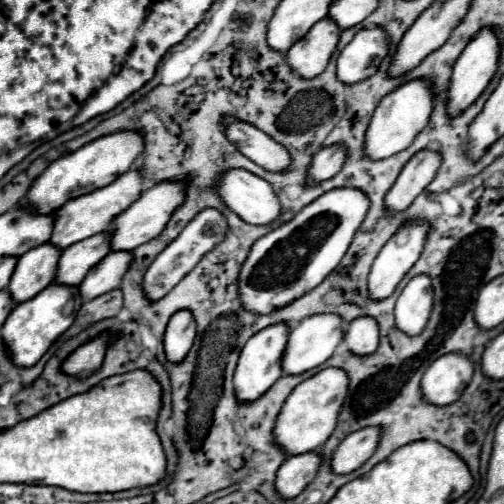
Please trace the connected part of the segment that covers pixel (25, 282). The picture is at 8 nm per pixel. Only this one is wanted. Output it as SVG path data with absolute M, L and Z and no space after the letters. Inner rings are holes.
M48 242L28 250L18 258L16 270L10 278L8 292L16 304L34 298L54 280L54 270L58 266L60 250L54 250Z

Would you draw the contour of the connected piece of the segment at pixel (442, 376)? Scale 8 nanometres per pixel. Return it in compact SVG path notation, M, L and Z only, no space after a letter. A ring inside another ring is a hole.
M446 354L432 362L432 366L424 372L420 390L426 402L434 406L448 406L456 402L462 390L472 380L474 366L468 356L462 354Z

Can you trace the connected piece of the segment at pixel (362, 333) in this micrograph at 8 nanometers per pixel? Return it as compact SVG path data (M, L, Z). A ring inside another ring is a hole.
M370 316L352 320L344 328L344 346L356 356L368 356L378 348L378 322Z

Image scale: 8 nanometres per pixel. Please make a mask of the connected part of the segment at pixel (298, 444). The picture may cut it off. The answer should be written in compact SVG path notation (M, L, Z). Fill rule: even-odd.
M340 368L320 370L312 378L298 384L286 398L280 414L276 416L272 428L272 442L278 448L282 448L288 456L312 452L318 446L322 446L322 442L326 442L326 438L332 434L336 426L338 412L346 398L346 390L348 390L348 376Z

